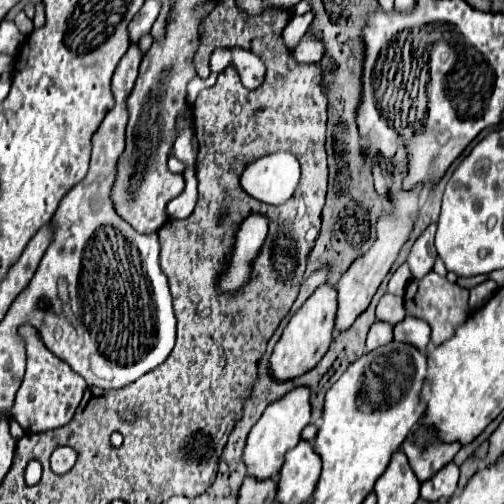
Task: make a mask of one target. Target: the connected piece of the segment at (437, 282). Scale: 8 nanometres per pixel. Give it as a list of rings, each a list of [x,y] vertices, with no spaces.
[[[436,272],[426,274],[422,280],[410,282],[410,286],[406,288],[406,294],[404,294],[404,304],[406,304],[408,316],[420,318],[430,324],[432,342],[436,346],[446,342],[454,334],[454,330],[460,324],[464,324],[468,318],[468,290],[460,288],[458,284],[448,282],[446,278],[440,278]]]

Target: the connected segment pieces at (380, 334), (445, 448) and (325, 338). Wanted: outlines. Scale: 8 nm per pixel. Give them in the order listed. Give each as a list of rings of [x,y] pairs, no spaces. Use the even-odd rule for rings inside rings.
[[[374,322],[370,332],[368,332],[368,340],[366,340],[368,352],[376,350],[388,342],[392,342],[392,326],[384,324],[384,322]]]
[[[422,428],[416,432],[416,436],[408,436],[402,444],[402,452],[406,454],[420,484],[430,480],[442,466],[452,462],[458,450],[460,444],[442,444],[432,430]],[[414,438],[418,438],[418,444],[414,444]]]
[[[322,284],[306,300],[306,304],[292,316],[280,342],[274,346],[274,352],[268,360],[270,376],[278,382],[286,382],[286,380],[292,380],[310,372],[322,360],[322,356],[326,354],[332,342],[334,318],[336,318],[336,288],[332,288],[330,284]]]

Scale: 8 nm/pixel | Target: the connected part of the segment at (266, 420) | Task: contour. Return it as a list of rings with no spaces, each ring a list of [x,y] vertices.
[[[296,388],[296,390],[288,392],[282,400],[272,402],[266,408],[262,418],[250,430],[246,448],[242,452],[242,462],[246,464],[248,476],[252,476],[256,480],[268,480],[268,478],[278,476],[278,472],[280,472],[280,468],[284,464],[284,454],[298,444],[300,432],[310,422],[310,410],[312,408],[310,408],[308,398],[310,398],[308,388]]]

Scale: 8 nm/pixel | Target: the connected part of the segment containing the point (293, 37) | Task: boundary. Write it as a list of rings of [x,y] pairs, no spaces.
[[[310,11],[308,14],[304,14],[304,16],[292,16],[292,20],[288,22],[288,26],[284,28],[284,32],[282,32],[282,36],[284,36],[284,42],[286,42],[286,46],[288,48],[296,48],[296,44],[298,44],[298,38],[302,38],[302,34],[306,32],[306,28],[312,24],[312,20],[314,20],[314,12]]]

